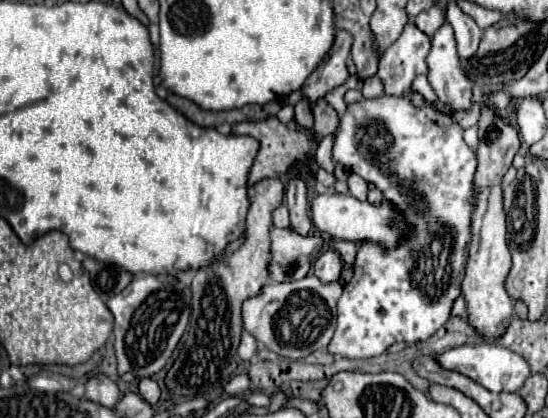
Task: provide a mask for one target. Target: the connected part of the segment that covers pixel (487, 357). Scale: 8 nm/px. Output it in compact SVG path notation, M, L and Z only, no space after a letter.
M469 345L469 347L457 347L457 349L449 349L441 355L437 355L437 361L445 367L445 369L451 369L451 371L459 371L463 375L467 375L469 379L481 383L485 389L493 391L493 393L501 393L501 391L507 391L507 393L517 393L523 385L525 385L525 379L529 379L531 375L531 367L529 363L513 353L511 349L503 347L503 345Z

